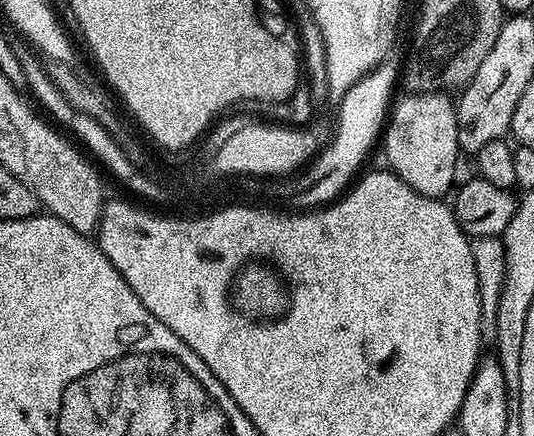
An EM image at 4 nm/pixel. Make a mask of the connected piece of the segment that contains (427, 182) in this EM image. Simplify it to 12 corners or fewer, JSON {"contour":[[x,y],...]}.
{"contour":[[444,93],[395,100],[382,147],[413,191],[457,182],[456,108]]}

